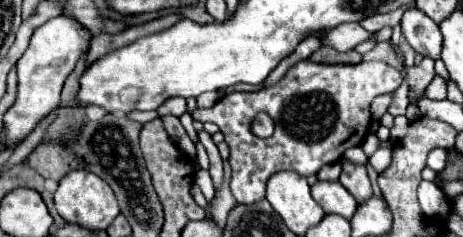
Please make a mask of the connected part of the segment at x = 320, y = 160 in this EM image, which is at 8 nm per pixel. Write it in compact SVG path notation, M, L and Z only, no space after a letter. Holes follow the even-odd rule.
M309 60L297 62L275 86L257 90L257 92L233 92L217 100L215 106L195 110L191 116L199 122L213 122L225 136L225 142L231 150L229 162L233 170L231 192L239 204L255 204L265 198L267 180L281 170L295 170L299 176L307 178L317 174L325 164L339 162L347 148L359 146L369 132L371 112L369 106L375 96L395 92L401 86L401 72L385 62L361 62L355 66L343 64L315 64ZM257 114L269 114L275 122L275 132L271 138L257 138L251 132L251 124Z

